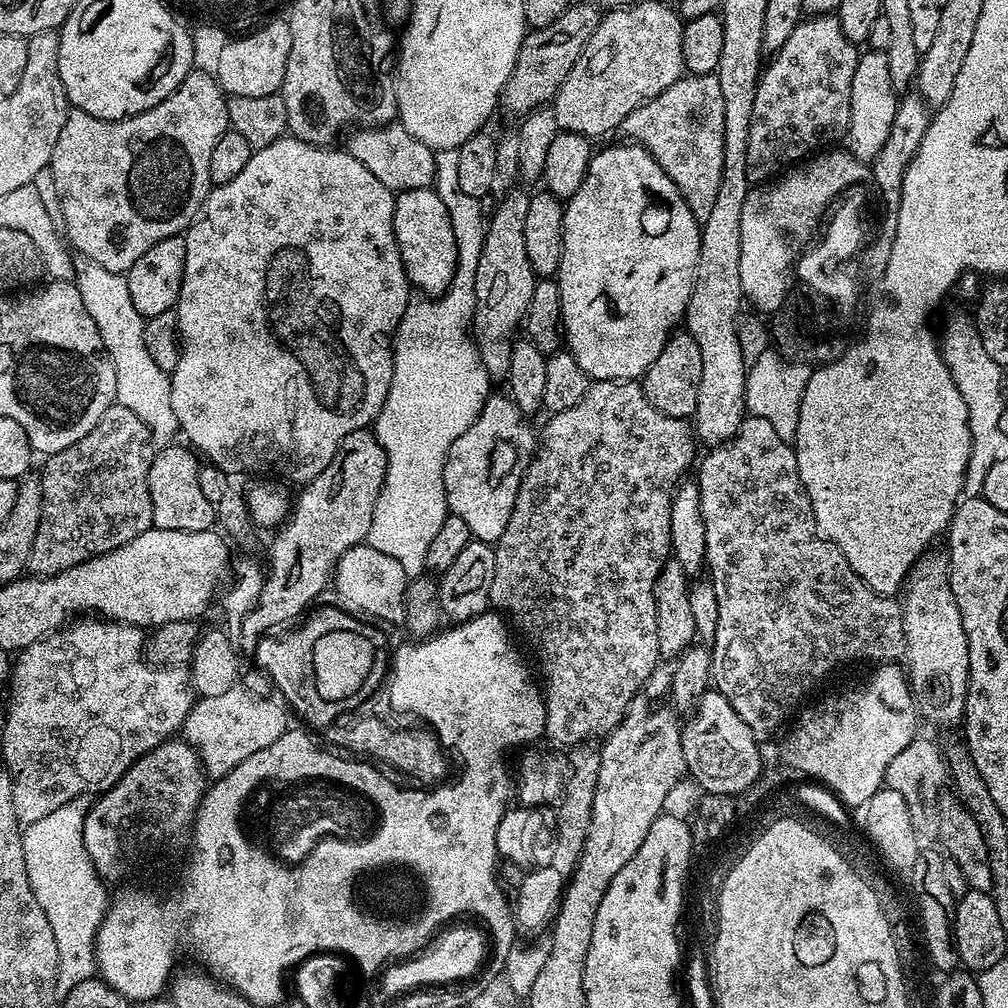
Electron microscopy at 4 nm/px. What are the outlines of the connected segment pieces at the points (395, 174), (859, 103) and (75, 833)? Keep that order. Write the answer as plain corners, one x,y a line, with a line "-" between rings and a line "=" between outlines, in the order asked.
398,122
379,128
360,128
348,138
347,152
358,158
358,162
362,162
362,166
366,166
366,170
370,170
370,174
374,174
382,186
391,188
393,193
432,187
436,152
418,142
418,138
414,138
414,134
407,132
=
864,50
857,55
854,66
854,82
850,82
850,126
846,137
847,151
858,159
870,162
886,144
890,126
894,126
894,114
898,94
890,82
890,62
887,52
=
87,799
71,800
66,806
58,806
46,818
38,818
38,822
24,828
22,850
26,850
26,875
30,877
30,890
34,890
34,898
38,898
38,906
46,910
46,919
50,921
50,930
54,930
54,942
58,942
58,974
56,975
56,995
63,998
82,982
93,979
97,975
96,935
104,915
108,912
110,892
107,892
105,881
96,872
90,854
86,852
86,842
82,838
82,830
86,822
86,814
90,807

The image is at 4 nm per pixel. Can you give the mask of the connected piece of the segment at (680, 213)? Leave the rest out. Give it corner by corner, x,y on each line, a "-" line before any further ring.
635,142
612,144
609,148
593,151
592,161
586,170
586,178
582,178
582,186
573,196
567,197
564,204
564,237
562,238
562,262
558,273
558,283
562,294
562,336
566,341
567,351
582,366
582,370
593,381
598,380
636,380
643,377
644,371
662,354
662,346
666,346
668,337
683,321
684,311
688,308
692,283
696,277
696,263
700,249
700,224
688,209
688,204
676,188
666,170
658,166
656,159

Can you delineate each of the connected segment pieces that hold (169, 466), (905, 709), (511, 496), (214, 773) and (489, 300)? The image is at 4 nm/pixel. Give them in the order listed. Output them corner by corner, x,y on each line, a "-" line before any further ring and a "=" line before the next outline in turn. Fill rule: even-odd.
173,442
157,451
148,475
153,528
206,532
217,523
215,507
206,500
198,482
201,465
197,453
180,442
=
884,662
873,668
876,669
869,674
865,684
849,692
840,692
837,696
828,696
818,701
813,708
805,707
795,717
796,729
784,740
783,763
797,764
802,769
801,777
818,781
833,793
841,805
849,804
852,810
862,802
867,802
879,788
885,787
886,766
890,766
890,761
901,750
906,750
906,746
910,746
910,742
918,736
916,701
912,698
905,669
896,662
=
489,395
474,426
470,426
448,451
448,462
444,466
448,511
462,518
462,522
470,526
473,537
483,544
495,545
502,538
518,498
526,462
536,455
538,432
527,423
531,424
511,396
=
243,686
226,690
226,694
200,696
195,701
182,729
183,739
200,756
205,773
212,780
221,780
238,762
246,762
250,754
270,746
290,727
290,712
283,703
275,704
264,696
255,696
=
517,186
505,196
499,197
496,209
491,209
484,229
482,258
478,258
478,270
474,270
474,298
476,309
472,315
470,335
486,366
489,381
507,381
510,370
512,345
517,339
518,329
523,325
526,306
534,295
537,282
536,271
526,258
526,206
529,193

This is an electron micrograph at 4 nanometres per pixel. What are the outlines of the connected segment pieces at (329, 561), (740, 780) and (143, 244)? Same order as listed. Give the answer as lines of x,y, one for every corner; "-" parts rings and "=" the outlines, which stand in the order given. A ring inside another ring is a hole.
359,428
354,430
354,434
346,434
346,438
342,438
338,454
334,454
330,466
326,466
326,470
322,470
318,478
309,480
299,489
300,497
295,497
284,523
275,529
276,537
273,538
272,549
268,552
262,594
254,610
250,610
250,614
246,614
246,618
240,624
238,640
241,645
244,643
255,646
261,638
279,629
276,628
279,624
284,624
295,616
303,617
309,611
307,608
323,594
324,587
333,583
336,564
342,558
342,554
367,541
370,522
374,518
374,506
378,502
378,494
386,478
387,465
386,450
382,450
375,431
=
715,690
705,692
687,720
680,734
682,754
686,758
688,772
696,771
696,775
708,788
714,792
734,792
743,789
750,780
761,779
761,745
750,726
738,718
734,706
726,702
722,693
=
193,70
189,72
188,77
165,100
158,102
158,106
121,120
94,118
81,108
72,108
66,118
66,126
62,126
62,134
58,134
58,142
54,142
54,154
50,165
52,184
56,187
57,198
60,199
61,217
59,216
59,219
62,221
62,232
67,243
79,255
90,258
90,262
98,262
98,266
106,266
106,270
111,272
127,274
134,266
134,262
138,262
138,258
142,258
142,254
146,254
146,250
150,250
150,246
154,246
171,236
187,232
193,220
200,215
206,198
214,187
210,178
210,153
214,151
218,138
222,138
222,134
229,131
229,128
228,100
225,93
221,92
220,85
216,83
215,75
211,71

